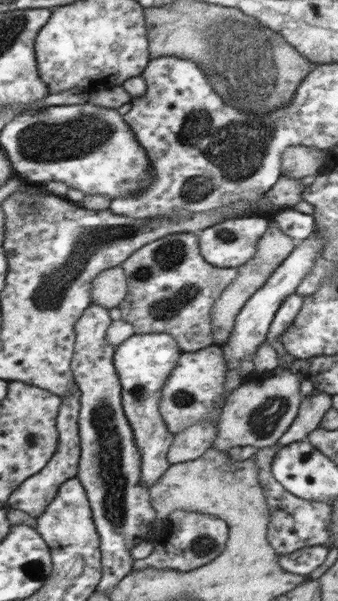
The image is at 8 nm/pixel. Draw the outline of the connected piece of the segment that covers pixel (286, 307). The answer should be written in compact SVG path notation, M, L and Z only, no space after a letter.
M297 292L290 294L285 300L279 305L279 308L275 312L275 316L269 326L269 332L266 334L266 341L276 348L278 365L277 367L284 368L284 361L282 357L286 354L285 348L279 342L279 337L285 332L285 329L295 320L297 313L302 307L304 297L299 295Z

